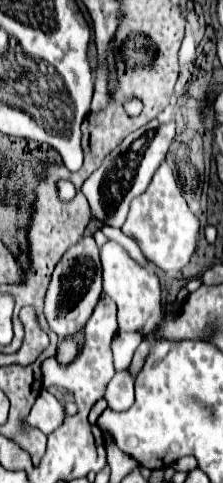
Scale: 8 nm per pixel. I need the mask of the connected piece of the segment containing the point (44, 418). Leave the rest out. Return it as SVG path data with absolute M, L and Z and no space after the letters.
M41 390L41 394L37 396L37 400L35 400L35 404L27 416L27 424L49 434L59 424L63 424L63 418L65 418L63 404L53 394L49 394L47 390Z

